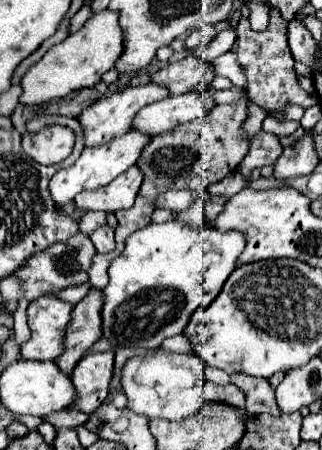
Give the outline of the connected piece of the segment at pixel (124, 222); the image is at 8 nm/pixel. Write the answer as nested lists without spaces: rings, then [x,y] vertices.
[[[246,94],[232,104],[216,104],[206,116],[200,116],[192,122],[176,126],[172,132],[154,136],[146,148],[142,150],[136,166],[144,174],[144,182],[136,196],[136,202],[128,210],[116,212],[118,228],[116,228],[116,250],[110,254],[96,254],[92,258],[92,266],[88,270],[90,286],[104,288],[108,284],[108,266],[110,262],[124,250],[124,240],[132,232],[150,224],[150,214],[154,210],[154,198],[166,190],[196,190],[202,186],[210,186],[230,172],[238,168],[242,158],[248,152],[248,138],[244,136],[244,122],[248,118],[248,98]]]

